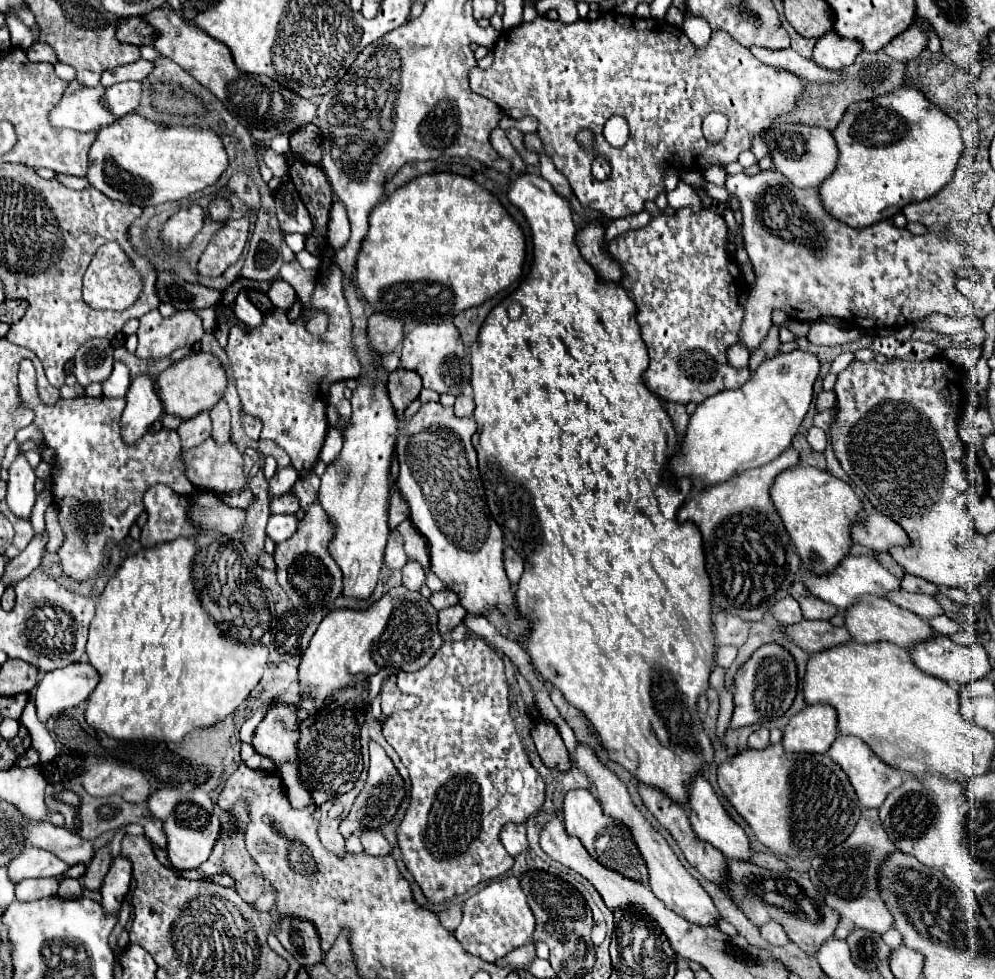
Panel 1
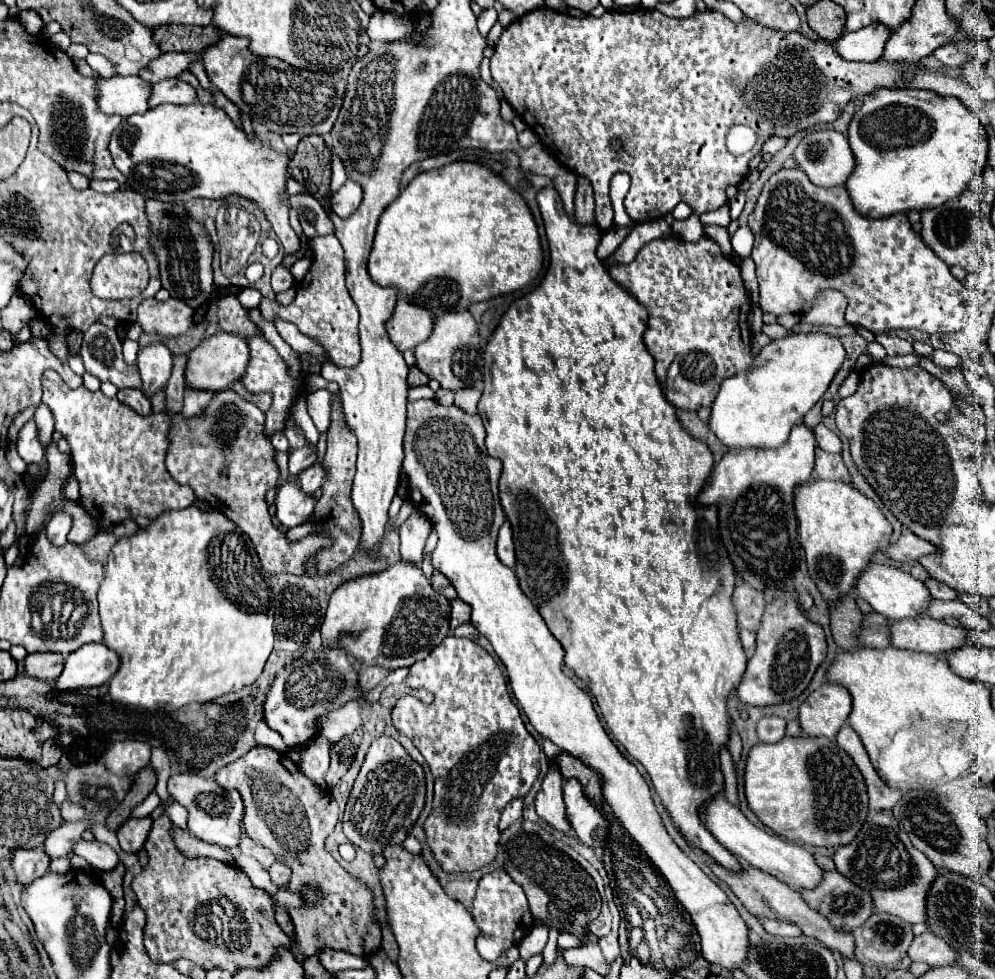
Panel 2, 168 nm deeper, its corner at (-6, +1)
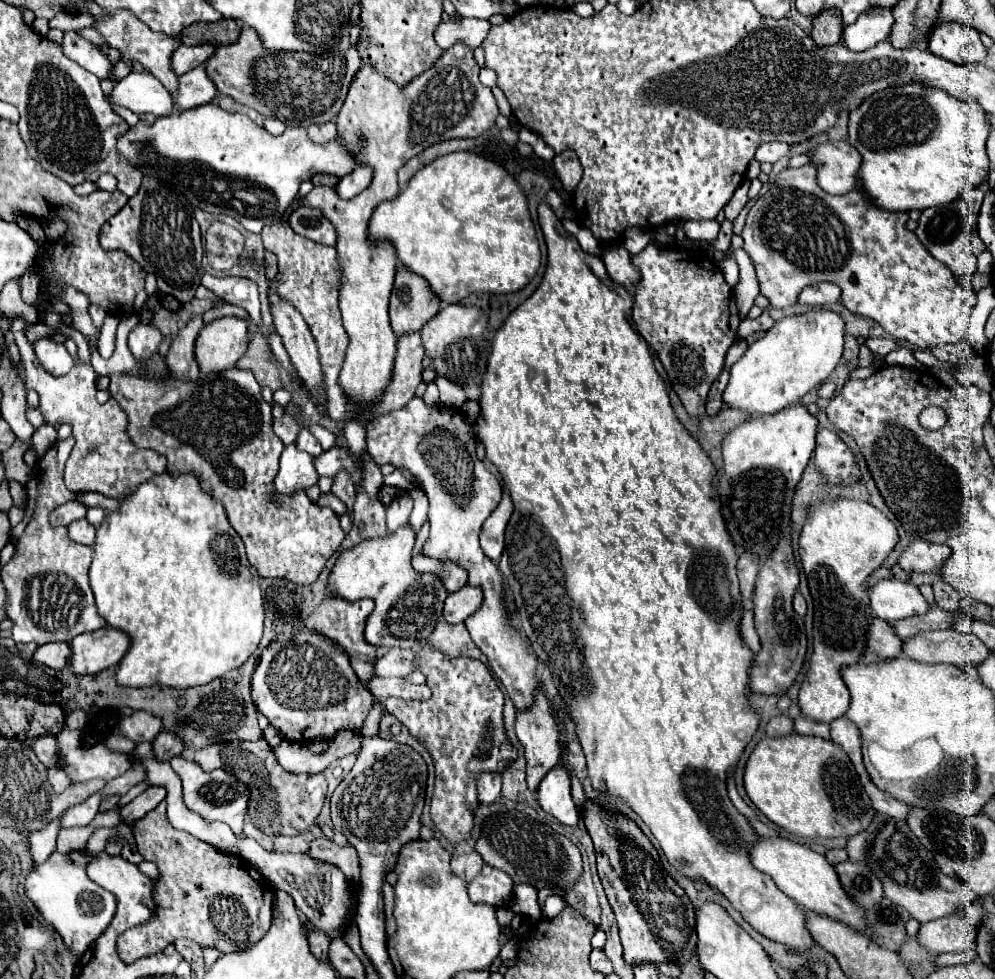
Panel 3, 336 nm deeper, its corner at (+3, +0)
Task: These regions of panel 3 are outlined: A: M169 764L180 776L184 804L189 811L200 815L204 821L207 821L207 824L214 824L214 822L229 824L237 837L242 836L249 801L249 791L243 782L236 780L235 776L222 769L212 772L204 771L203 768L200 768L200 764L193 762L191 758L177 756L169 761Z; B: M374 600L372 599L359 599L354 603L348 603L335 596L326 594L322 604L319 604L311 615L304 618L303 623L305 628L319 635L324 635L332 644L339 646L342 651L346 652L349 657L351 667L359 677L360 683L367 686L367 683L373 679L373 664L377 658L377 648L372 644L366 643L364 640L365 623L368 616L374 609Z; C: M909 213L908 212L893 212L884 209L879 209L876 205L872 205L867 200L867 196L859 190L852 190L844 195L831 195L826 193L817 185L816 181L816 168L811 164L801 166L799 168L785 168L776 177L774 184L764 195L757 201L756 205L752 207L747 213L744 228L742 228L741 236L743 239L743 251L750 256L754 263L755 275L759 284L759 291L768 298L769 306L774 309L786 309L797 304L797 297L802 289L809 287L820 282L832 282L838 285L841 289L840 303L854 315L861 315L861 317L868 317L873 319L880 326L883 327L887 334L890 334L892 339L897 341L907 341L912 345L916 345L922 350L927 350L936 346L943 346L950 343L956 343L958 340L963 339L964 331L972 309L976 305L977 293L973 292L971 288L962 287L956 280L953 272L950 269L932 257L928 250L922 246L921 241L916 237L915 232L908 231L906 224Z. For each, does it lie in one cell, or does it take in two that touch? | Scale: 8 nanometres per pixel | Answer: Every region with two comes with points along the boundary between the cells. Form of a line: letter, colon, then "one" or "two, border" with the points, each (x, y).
A: one
B: one
C: one

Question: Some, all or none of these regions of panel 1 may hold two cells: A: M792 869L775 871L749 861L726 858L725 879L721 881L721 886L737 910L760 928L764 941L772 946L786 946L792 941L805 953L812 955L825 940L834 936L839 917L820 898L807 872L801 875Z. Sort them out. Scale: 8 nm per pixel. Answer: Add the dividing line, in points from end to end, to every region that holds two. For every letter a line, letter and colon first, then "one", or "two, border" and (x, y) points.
A: two, border (760, 928), (766, 922), (773, 921), (779, 925), (789, 941)

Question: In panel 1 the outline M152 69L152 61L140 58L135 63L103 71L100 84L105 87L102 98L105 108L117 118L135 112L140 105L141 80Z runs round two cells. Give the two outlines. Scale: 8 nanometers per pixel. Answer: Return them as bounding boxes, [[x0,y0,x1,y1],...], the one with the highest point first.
[[100,59,153,87],[102,81,141,118]]

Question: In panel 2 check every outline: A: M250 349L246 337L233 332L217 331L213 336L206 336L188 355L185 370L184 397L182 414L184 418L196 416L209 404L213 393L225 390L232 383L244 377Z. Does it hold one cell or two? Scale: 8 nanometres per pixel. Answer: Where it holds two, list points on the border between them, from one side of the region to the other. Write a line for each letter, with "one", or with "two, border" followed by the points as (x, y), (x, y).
A: two, border (185, 384), (195, 389), (208, 389), (212, 393)

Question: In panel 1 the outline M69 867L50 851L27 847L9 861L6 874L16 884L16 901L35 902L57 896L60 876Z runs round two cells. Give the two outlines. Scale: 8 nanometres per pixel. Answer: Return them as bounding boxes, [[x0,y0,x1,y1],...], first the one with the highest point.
[[6,847,69,884],[16,878,60,902]]

